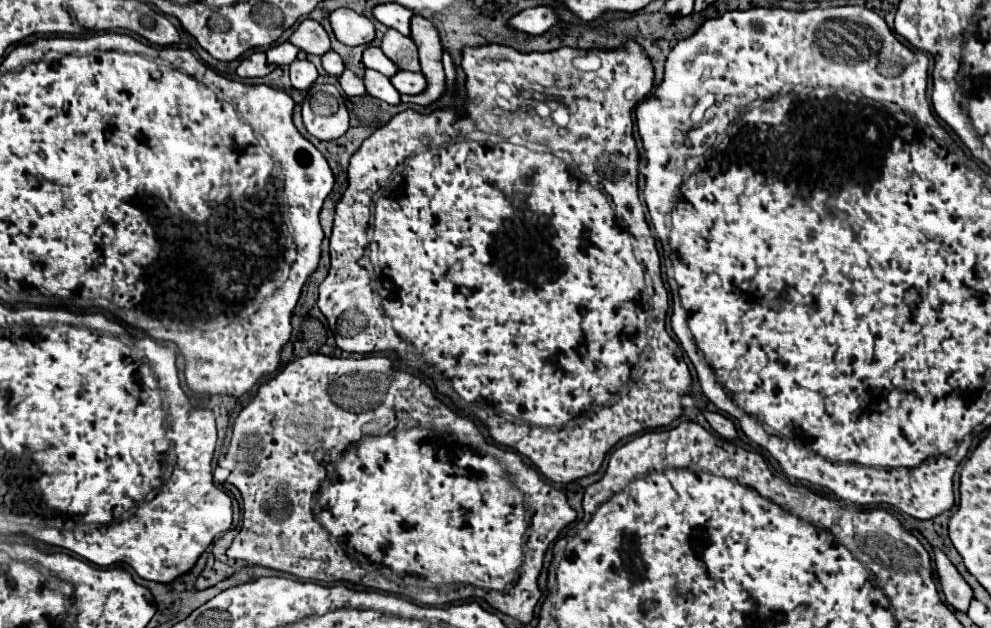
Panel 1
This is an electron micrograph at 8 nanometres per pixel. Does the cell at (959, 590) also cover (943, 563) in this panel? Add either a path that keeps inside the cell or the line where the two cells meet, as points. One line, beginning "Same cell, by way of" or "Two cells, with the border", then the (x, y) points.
Same cell, by way of (949, 578)

